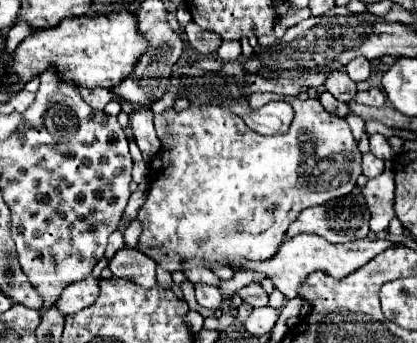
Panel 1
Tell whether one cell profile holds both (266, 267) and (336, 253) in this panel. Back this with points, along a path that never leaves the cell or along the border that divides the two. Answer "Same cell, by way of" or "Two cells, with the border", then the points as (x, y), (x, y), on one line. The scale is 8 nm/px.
Same cell, by way of (301, 259)

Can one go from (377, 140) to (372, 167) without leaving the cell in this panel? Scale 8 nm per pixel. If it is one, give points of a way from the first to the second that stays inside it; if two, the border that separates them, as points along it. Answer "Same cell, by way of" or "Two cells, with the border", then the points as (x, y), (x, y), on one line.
Two cells, with the border (371, 152), (378, 159), (384, 160), (385, 162)

